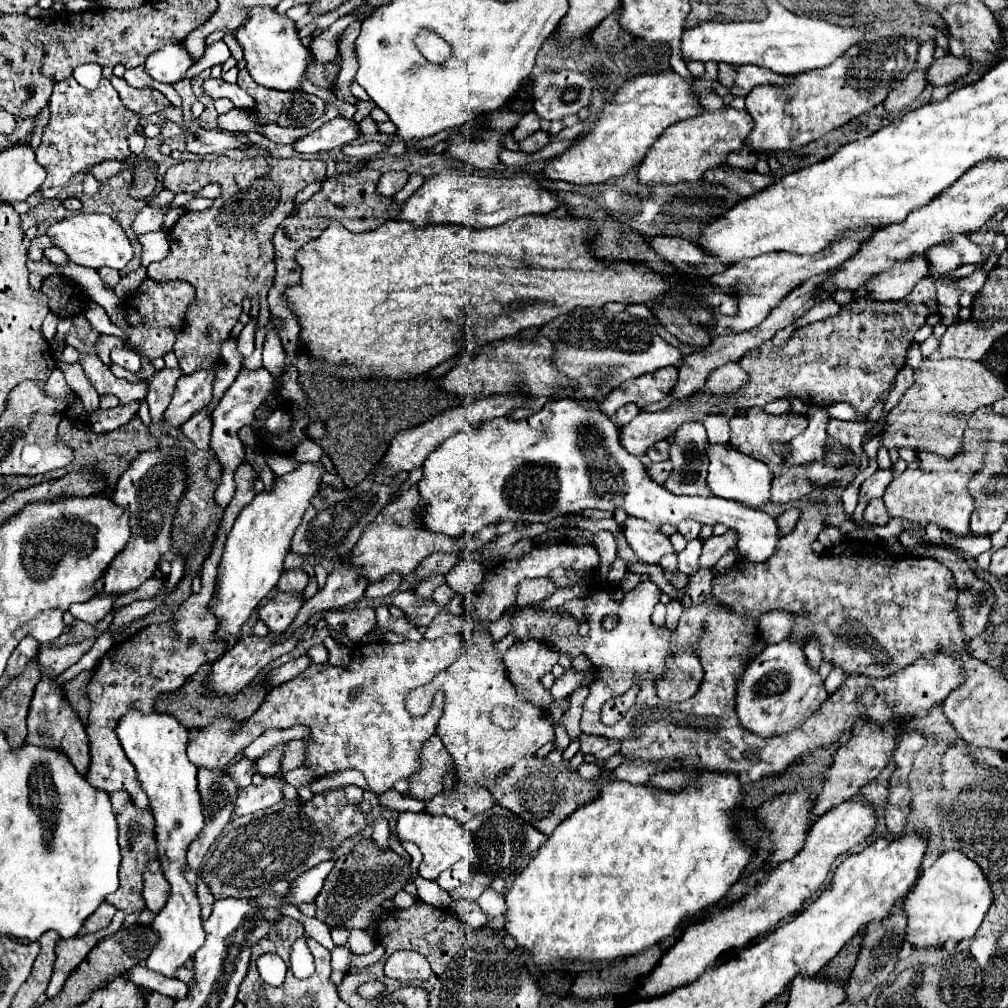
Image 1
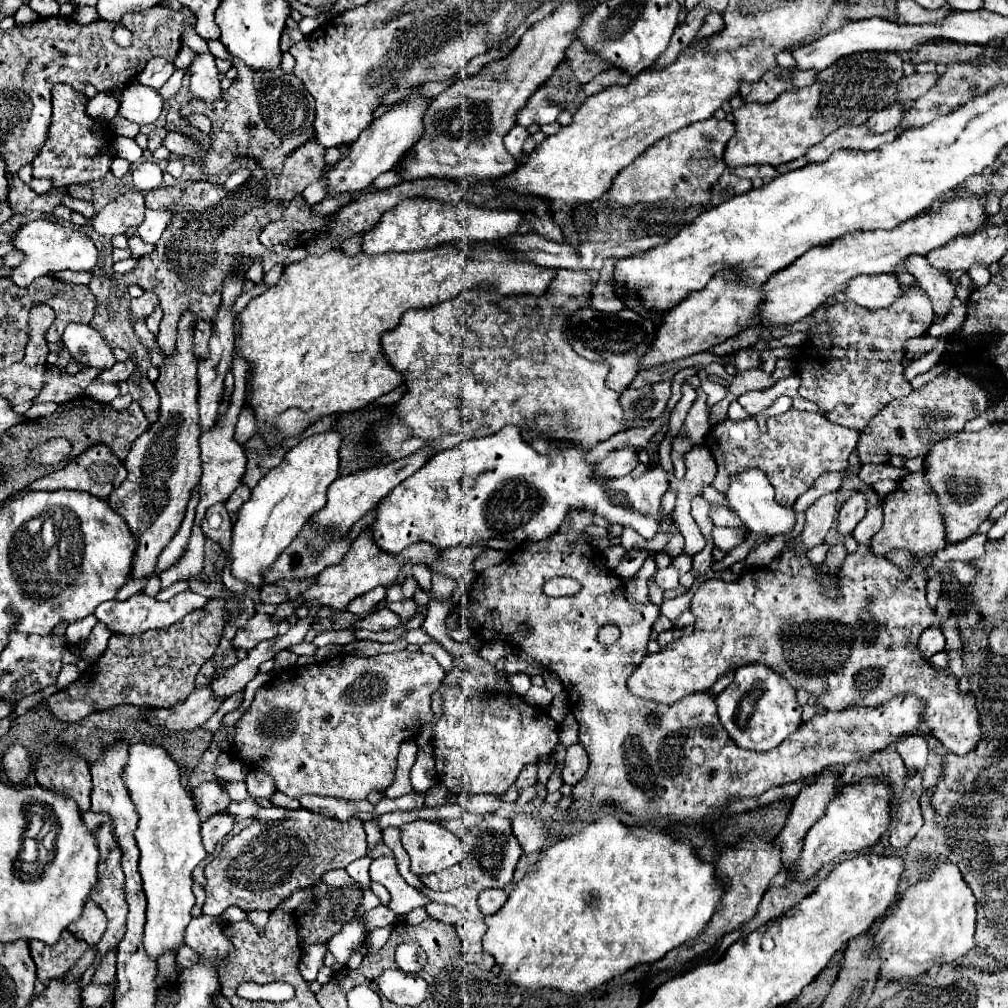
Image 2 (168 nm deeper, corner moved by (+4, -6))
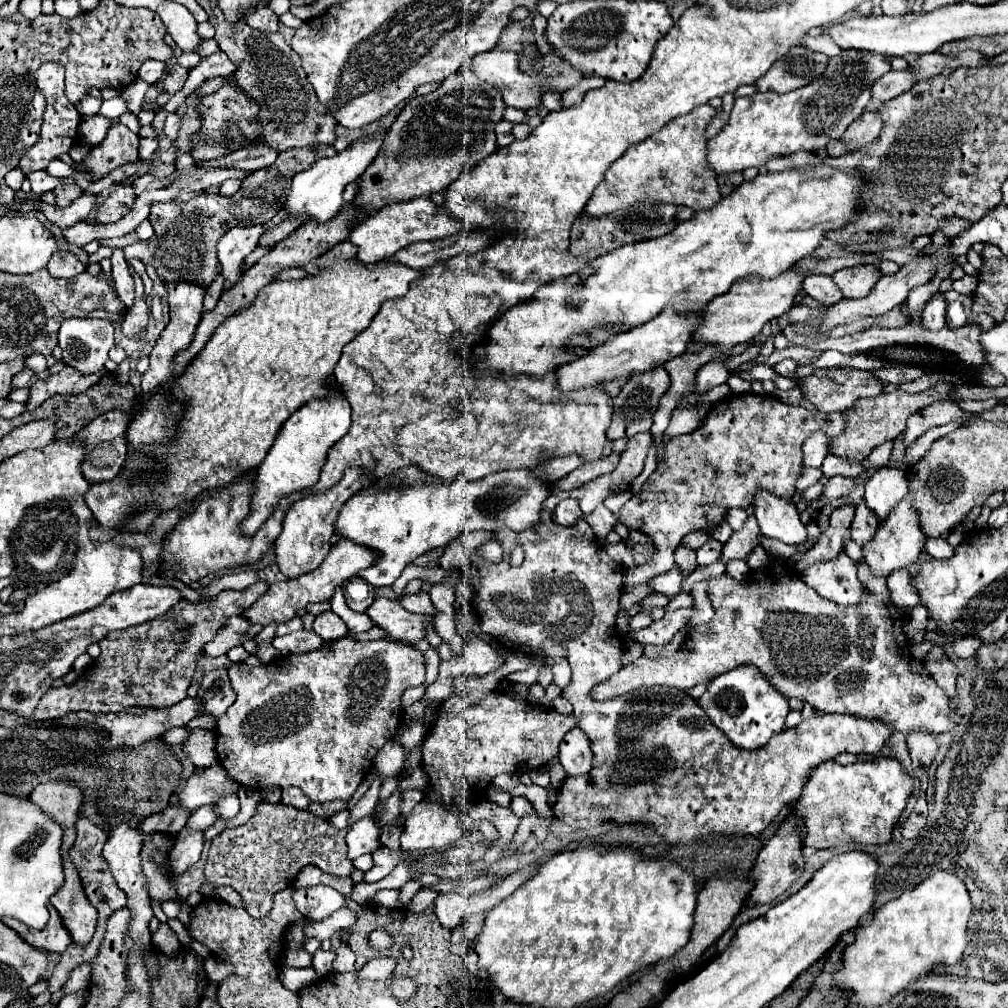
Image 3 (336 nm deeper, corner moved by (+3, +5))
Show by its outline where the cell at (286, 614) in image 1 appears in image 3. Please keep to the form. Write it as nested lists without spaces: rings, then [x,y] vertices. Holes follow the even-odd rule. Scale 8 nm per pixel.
[[[230,616],[230,620],[226,620],[222,630],[218,630],[216,638],[204,646],[202,654],[206,654],[206,656],[222,656],[230,648],[252,640],[260,630],[262,630],[262,626],[252,624],[244,616]]]

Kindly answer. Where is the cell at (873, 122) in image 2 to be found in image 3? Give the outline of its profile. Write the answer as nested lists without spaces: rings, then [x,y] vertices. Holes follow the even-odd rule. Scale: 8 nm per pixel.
[[[872,110],[856,118],[842,138],[848,142],[850,150],[858,150],[864,144],[872,142],[880,134],[880,130],[882,130],[882,116],[876,110]]]

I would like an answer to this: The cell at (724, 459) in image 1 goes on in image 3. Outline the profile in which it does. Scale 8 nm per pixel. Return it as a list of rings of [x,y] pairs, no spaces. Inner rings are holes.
[[[758,488],[754,496],[754,516],[760,522],[760,532],[768,538],[800,546],[806,540],[806,526],[800,522],[794,502]]]

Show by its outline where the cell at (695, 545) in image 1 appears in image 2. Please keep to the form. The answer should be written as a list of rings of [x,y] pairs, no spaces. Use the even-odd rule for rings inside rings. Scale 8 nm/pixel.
[[[669,565],[669,567],[665,567],[665,569],[657,569],[655,573],[653,573],[653,577],[649,579],[649,585],[651,583],[655,583],[659,589],[663,589],[663,591],[667,591],[667,589],[675,589],[677,585],[679,585],[679,571],[673,567],[673,565]]]

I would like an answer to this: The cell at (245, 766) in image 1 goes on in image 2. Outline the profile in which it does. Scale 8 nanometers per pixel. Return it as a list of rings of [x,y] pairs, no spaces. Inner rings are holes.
[[[203,781],[191,791],[191,799],[201,821],[209,819],[215,813],[223,813],[231,803],[219,781]]]

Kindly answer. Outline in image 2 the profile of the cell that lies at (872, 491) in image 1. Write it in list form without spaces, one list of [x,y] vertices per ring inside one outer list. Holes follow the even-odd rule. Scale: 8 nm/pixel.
[[[855,493],[841,505],[841,511],[837,517],[837,531],[841,535],[849,535],[853,527],[861,521],[861,517],[865,517],[865,501],[867,499],[863,493]]]

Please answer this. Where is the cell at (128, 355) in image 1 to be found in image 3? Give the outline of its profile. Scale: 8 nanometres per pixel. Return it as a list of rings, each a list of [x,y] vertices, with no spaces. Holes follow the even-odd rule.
[[[68,318],[58,332],[62,360],[82,374],[102,370],[114,346],[114,326],[100,318]]]

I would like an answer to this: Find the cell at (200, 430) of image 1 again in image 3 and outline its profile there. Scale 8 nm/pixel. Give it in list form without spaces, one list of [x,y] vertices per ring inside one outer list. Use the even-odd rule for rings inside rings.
[[[248,226],[248,228],[230,228],[220,240],[218,240],[218,260],[222,266],[222,278],[224,278],[224,292],[230,290],[244,274],[244,258],[258,246],[258,238],[262,236],[264,226]]]

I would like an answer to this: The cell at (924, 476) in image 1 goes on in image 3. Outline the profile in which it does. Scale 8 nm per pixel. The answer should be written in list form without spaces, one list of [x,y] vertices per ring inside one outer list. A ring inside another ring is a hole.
[[[908,494],[896,504],[896,508],[890,512],[890,516],[878,526],[874,538],[864,546],[864,560],[874,574],[888,576],[898,568],[906,568],[906,566],[914,564],[918,560],[918,556],[924,552],[926,540],[928,540],[928,536],[924,534],[924,530],[920,526],[918,512],[914,510],[914,504],[912,504],[912,494]]]

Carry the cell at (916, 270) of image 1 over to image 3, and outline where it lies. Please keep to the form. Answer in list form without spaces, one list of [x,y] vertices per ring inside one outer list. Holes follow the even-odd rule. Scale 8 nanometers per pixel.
[[[854,266],[834,272],[832,278],[842,290],[844,298],[864,298],[874,290],[882,278],[882,272],[876,266]]]

